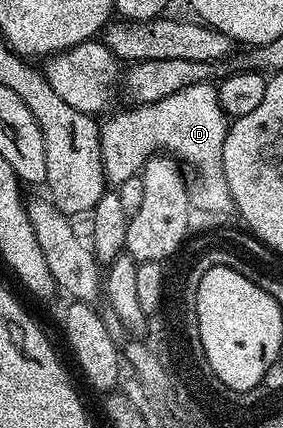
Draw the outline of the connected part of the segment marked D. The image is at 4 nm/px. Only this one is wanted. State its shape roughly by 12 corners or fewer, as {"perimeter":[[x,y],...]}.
{"perimeter":[[210,81],[138,104],[152,154],[193,166],[189,205],[234,217]]}

